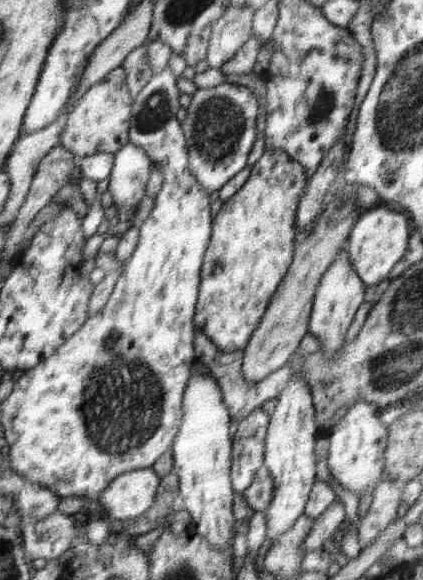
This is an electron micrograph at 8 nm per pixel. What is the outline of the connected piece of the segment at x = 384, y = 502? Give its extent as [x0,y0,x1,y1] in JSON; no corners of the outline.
[358,478,405,549]

